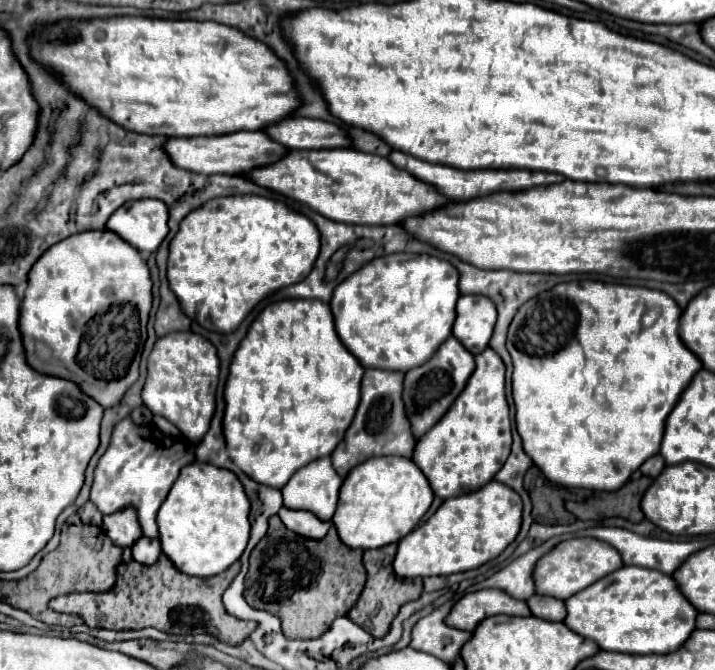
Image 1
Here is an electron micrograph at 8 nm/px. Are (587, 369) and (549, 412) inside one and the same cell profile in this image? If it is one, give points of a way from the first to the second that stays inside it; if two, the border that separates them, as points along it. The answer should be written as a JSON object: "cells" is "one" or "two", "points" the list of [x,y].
{"cells":"one","points":[[589,391],[578,394],[550,398],[543,407]]}

